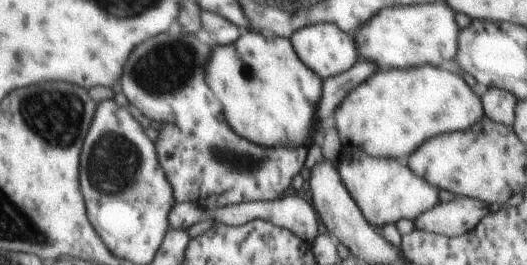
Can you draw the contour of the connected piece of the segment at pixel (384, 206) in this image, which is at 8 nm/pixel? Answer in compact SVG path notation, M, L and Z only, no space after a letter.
M347 145L338 154L336 169L365 220L379 231L385 224L396 224L401 218L414 221L420 214L441 202L439 189L411 172L405 162L399 164L395 159L372 157L360 148L349 148Z

